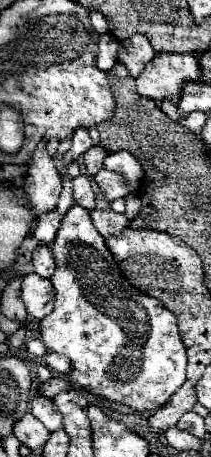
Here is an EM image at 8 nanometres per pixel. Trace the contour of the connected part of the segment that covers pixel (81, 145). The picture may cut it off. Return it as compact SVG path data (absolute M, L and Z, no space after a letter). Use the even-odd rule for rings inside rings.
M76 129L74 131L74 135L72 135L72 147L66 151L66 155L64 155L64 163L68 165L68 163L72 163L76 157L80 157L84 151L88 151L92 147L92 139L90 139L90 135L88 135L88 131L86 129Z

